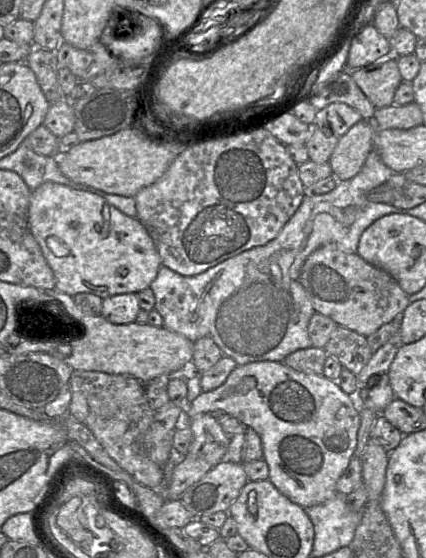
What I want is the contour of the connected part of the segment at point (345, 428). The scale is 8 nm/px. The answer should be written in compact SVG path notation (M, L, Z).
M260 361L252 362L245 365L237 365L237 367L229 374L226 381L216 389L203 391L190 404L185 406L185 419L193 417L197 414L212 413L214 411L222 411L237 418L247 427L251 427L260 436L263 446L263 459L269 466L269 480L272 484L292 502L302 506L303 508L318 505L332 499L337 495L336 484L344 470L348 467L352 456L354 455L357 445L357 434L359 431L361 418L357 407L357 400L354 395L345 393L338 381L332 381L324 375L314 373L296 371L285 365L283 362L276 361Z

